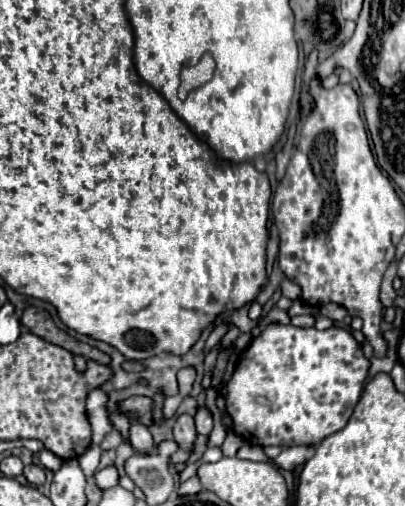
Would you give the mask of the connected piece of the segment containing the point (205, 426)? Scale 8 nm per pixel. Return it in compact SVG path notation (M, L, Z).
M197 408L195 426L197 426L199 434L205 434L205 436L211 434L211 430L213 430L213 418L211 418L211 414L209 414L207 408Z

